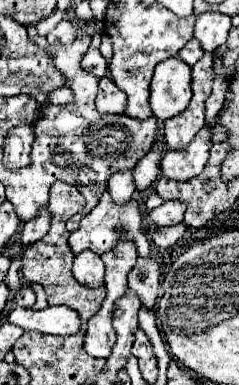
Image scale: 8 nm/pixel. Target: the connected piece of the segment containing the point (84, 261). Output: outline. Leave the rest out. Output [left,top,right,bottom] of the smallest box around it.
[72,250,104,288]

